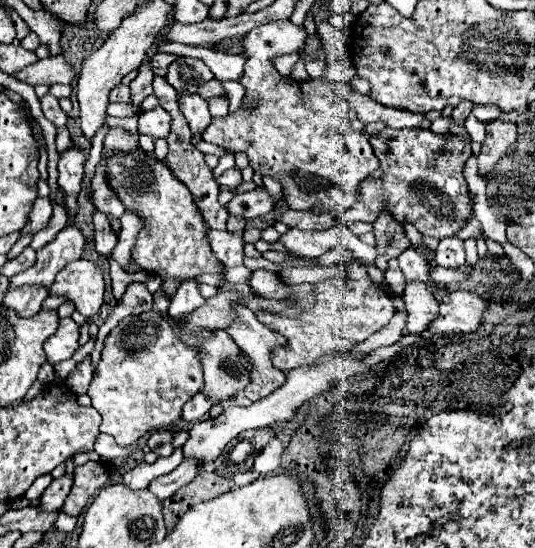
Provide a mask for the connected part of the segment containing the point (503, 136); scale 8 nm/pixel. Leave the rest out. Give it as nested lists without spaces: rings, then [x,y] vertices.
[[[506,118],[486,122],[486,138],[482,142],[482,152],[478,156],[480,174],[492,172],[492,168],[498,164],[498,160],[502,160],[506,156],[508,148],[516,142],[516,136],[518,136],[516,124]]]

